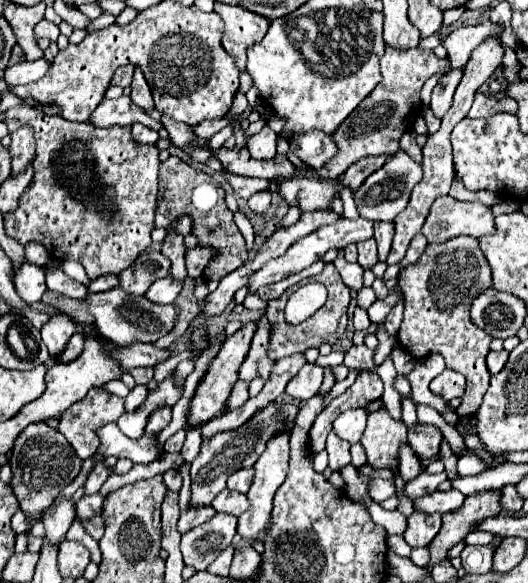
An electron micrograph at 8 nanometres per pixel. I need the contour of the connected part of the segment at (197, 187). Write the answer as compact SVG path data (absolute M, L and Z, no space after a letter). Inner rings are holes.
M169 156L159 166L159 200L155 212L155 226L169 228L169 224L183 214L189 214L195 224L195 236L199 238L201 246L215 246L219 256L209 264L203 272L205 280L221 280L229 272L237 270L241 264L247 262L247 248L239 228L233 222L233 212L225 204L225 192L217 184L217 180L205 172L199 172L185 164L177 156Z

